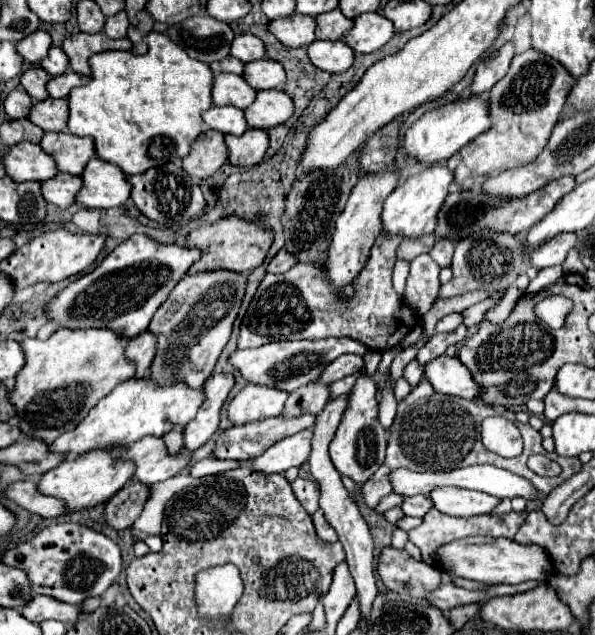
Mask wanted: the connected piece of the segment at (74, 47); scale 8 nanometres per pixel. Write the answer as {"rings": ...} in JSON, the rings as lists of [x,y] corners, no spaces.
{"rings":[[[79,32],[65,38],[61,48],[69,58],[71,70],[75,70],[77,74],[89,74],[87,60],[91,54],[105,52],[105,50],[131,50],[131,42],[127,38],[121,38],[121,40],[107,38],[103,32],[97,32],[97,34]]]}

